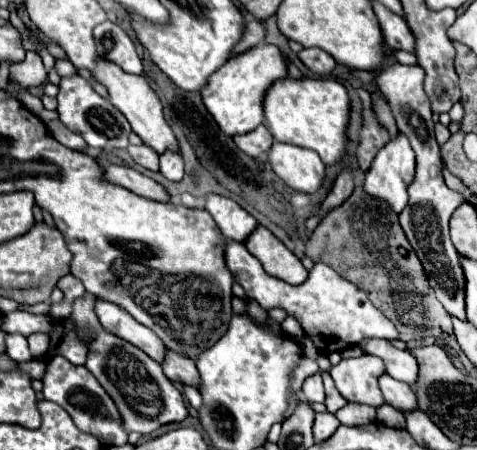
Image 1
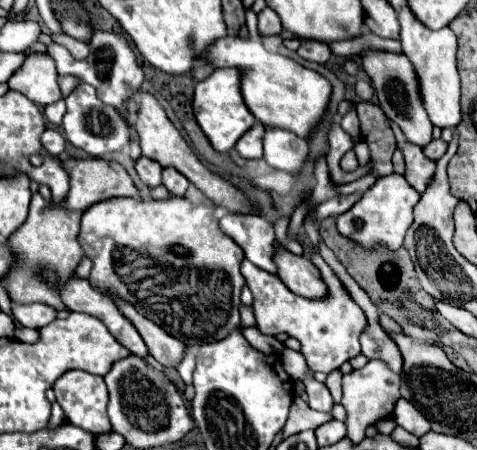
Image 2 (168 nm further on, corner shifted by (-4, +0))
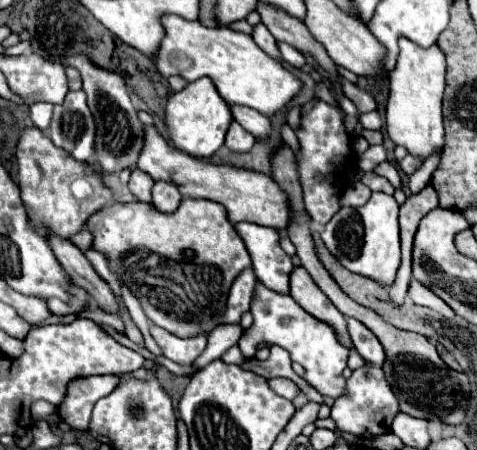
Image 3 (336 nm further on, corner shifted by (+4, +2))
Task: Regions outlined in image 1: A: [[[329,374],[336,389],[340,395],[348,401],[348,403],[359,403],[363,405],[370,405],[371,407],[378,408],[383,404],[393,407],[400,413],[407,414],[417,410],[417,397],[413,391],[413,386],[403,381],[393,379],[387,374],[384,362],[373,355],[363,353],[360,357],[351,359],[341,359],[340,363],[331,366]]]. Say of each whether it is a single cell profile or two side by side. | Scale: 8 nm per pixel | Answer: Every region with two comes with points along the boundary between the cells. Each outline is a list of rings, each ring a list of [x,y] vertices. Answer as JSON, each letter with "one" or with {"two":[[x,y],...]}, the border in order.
{"A":{"two":[[386,374],[383,374],[378,379],[378,387],[385,403]]}}

